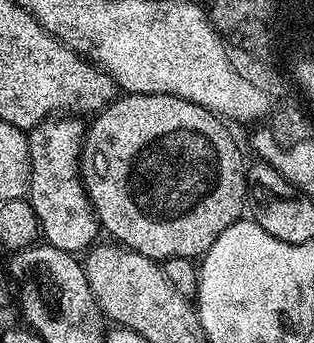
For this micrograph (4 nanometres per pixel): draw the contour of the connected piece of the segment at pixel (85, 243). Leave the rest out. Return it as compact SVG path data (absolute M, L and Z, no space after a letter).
M47 119L29 130L26 142L30 156L28 200L32 211L36 211L41 240L75 255L89 250L100 226L80 172L84 125L78 119Z

